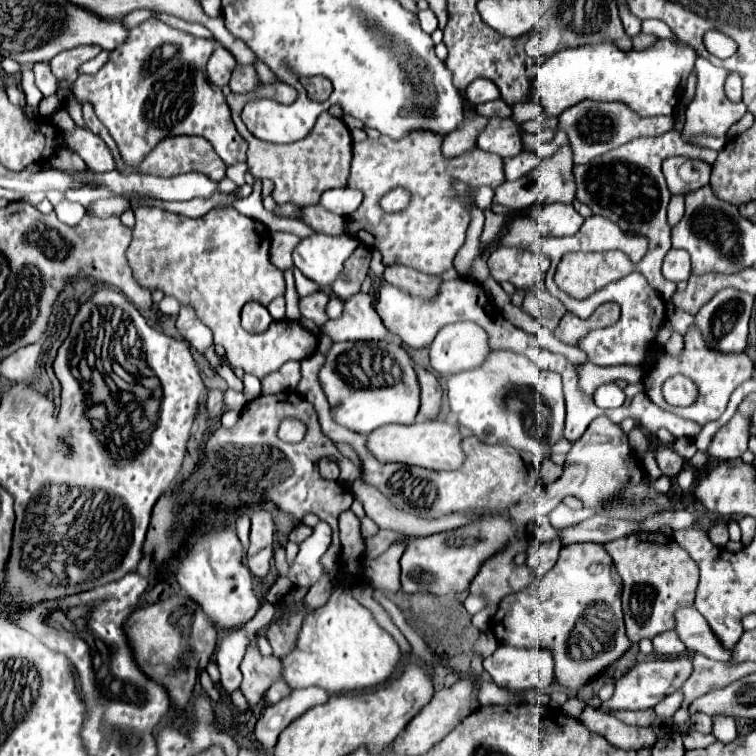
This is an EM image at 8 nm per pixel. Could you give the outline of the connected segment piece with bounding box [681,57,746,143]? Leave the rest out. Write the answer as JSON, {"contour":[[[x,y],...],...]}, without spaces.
{"contour":[[[698,57],[696,59],[696,75],[698,75],[698,87],[692,103],[686,106],[685,125],[681,131],[681,138],[688,143],[693,137],[691,135],[718,135],[724,137],[728,129],[742,119],[746,113],[746,105],[734,105],[726,95],[724,95],[724,83],[726,83],[726,73],[706,59]]]}

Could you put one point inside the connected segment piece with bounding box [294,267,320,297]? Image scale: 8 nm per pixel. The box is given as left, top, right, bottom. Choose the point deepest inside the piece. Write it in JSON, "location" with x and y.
{"location":[305,286]}

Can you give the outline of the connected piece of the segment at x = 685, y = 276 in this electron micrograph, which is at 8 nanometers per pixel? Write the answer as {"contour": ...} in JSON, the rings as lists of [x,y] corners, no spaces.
{"contour":[[[670,249],[668,255],[664,257],[664,265],[662,265],[662,275],[672,281],[672,283],[680,283],[680,281],[688,281],[692,275],[692,267],[690,267],[690,255],[682,249]]]}

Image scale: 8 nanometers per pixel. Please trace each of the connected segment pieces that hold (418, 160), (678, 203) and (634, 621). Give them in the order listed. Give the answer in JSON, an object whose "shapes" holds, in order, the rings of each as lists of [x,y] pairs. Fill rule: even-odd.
{"shapes":[[[[410,131],[402,139],[380,135],[378,139],[354,143],[348,187],[360,189],[366,195],[366,203],[346,219],[344,231],[370,249],[376,245],[384,265],[400,263],[428,275],[440,275],[450,269],[456,251],[466,241],[466,229],[472,219],[470,209],[476,205],[478,187],[488,185],[496,189],[506,181],[504,161],[498,155],[472,149],[448,159],[442,153],[442,141],[444,137],[434,131]],[[454,181],[462,181],[470,189],[460,193]],[[394,187],[410,189],[414,201],[406,211],[384,213],[378,201]]],[[[672,195],[670,205],[668,205],[668,223],[674,225],[680,221],[684,213],[684,195]]],[[[632,533],[628,537],[622,539],[614,539],[610,543],[606,543],[606,549],[610,553],[610,557],[614,559],[614,565],[622,577],[622,611],[624,611],[624,623],[626,623],[626,635],[632,643],[638,643],[640,639],[648,637],[652,639],[654,635],[674,629],[674,611],[684,605],[684,603],[692,603],[694,595],[696,595],[696,585],[698,585],[698,569],[694,559],[688,555],[688,551],[684,551],[684,547],[680,547],[672,537],[664,535],[664,533]]]]}

